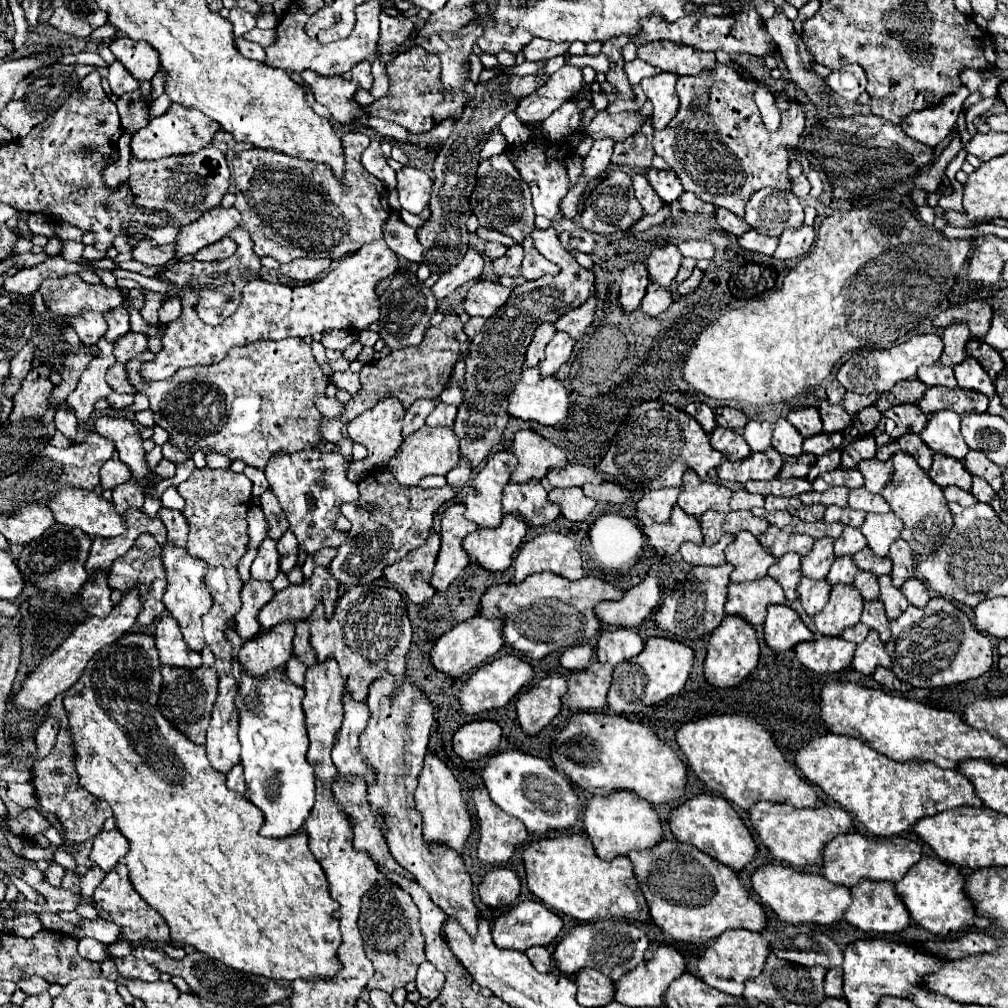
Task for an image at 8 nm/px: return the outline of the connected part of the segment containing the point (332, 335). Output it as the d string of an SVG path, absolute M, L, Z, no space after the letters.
M329 330L323 334L321 344L325 348L335 348L335 350L345 350L349 344L357 340L357 332L347 332L347 330Z

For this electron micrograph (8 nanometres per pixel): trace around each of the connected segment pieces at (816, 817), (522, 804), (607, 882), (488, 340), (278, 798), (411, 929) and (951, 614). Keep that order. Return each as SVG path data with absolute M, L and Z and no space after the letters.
M759 802L749 810L751 824L759 834L761 842L771 850L771 854L787 862L795 868L815 866L823 862L823 848L829 840L839 834L847 834L853 830L853 818L839 806L819 806L819 808L793 808L789 804L775 804L775 802Z
M505 750L501 754L495 754L489 758L489 762L483 768L483 782L489 790L491 800L507 814L519 818L531 834L545 834L551 830L571 830L577 820L583 806L579 806L579 796L575 792L575 786L551 768L545 760L523 754L519 750Z
M563 834L559 838L543 838L521 848L527 870L529 890L551 910L573 916L583 922L599 918L625 918L647 922L649 906L641 894L633 864L627 856L617 856L613 862L601 860L589 838L581 834Z
M553 228L535 230L531 236L535 248L547 260L553 260L561 270L555 276L547 274L539 280L525 282L525 286L513 288L509 300L485 322L479 336L471 340L471 358L465 362L467 394L453 424L453 432L461 440L459 454L461 458L469 460L471 470L475 470L487 458L491 448L501 442L503 430L509 422L509 394L523 372L523 352L527 350L535 328L543 322L555 322L565 312L585 304L585 300L591 296L591 286L595 284L595 274L577 264L577 260L561 246Z
M285 670L271 672L267 680L247 680L247 676L243 676L235 698L241 712L239 742L247 784L245 796L263 812L265 822L259 834L267 838L287 838L297 834L315 802L315 776L307 762L309 740L301 700L303 688L291 684Z
M379 876L373 888L361 898L359 930L365 942L367 958L375 968L373 978L367 982L367 990L383 990L391 994L415 980L419 964L427 958L423 952L423 934L419 932L419 910L415 908L411 896L407 896L401 888L395 888L391 880L383 880L383 876Z
M931 598L923 610L909 606L899 620L891 620L891 632L891 640L885 646L893 660L891 672L915 688L961 684L983 676L993 664L989 638L969 622L963 610L943 598Z

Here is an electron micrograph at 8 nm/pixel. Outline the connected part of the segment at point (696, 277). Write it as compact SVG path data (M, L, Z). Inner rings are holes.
M695 268L693 274L691 274L691 276L677 288L677 292L679 292L679 294L689 294L689 292L693 292L693 290L699 286L701 278L703 278L703 272L701 272L699 268Z

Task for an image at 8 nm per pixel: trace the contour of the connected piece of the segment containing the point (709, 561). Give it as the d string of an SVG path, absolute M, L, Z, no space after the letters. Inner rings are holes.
M723 534L723 538L713 546L685 542L679 552L683 560L693 566L719 566L719 564L725 564L725 548L727 544L733 542L733 538L735 538L733 534Z

